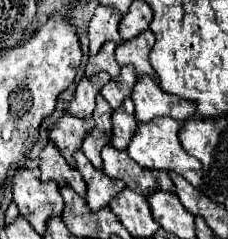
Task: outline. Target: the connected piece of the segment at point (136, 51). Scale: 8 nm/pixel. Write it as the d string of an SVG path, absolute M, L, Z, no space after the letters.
M146 30L142 34L138 34L136 38L118 44L118 48L116 48L118 64L120 66L134 64L136 74L150 74L150 76L154 76L154 70L152 70L152 66L148 62L148 54L150 54L154 42L156 42L154 32Z

